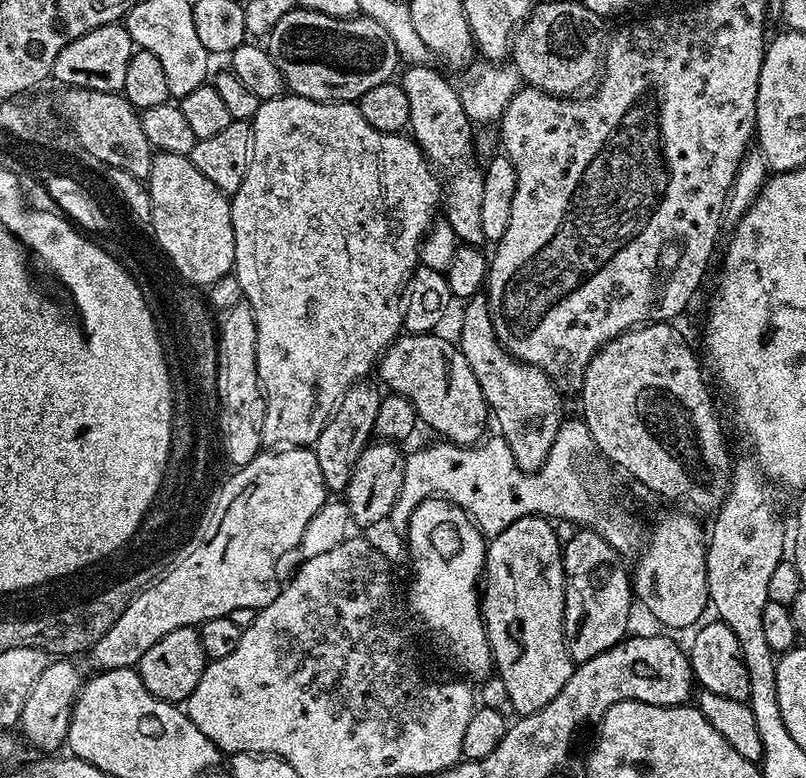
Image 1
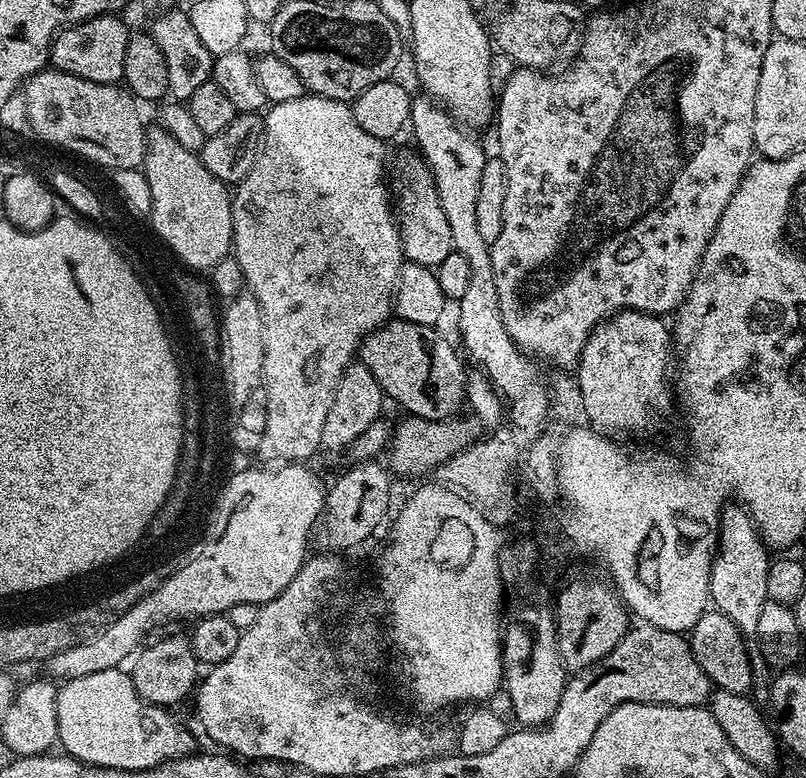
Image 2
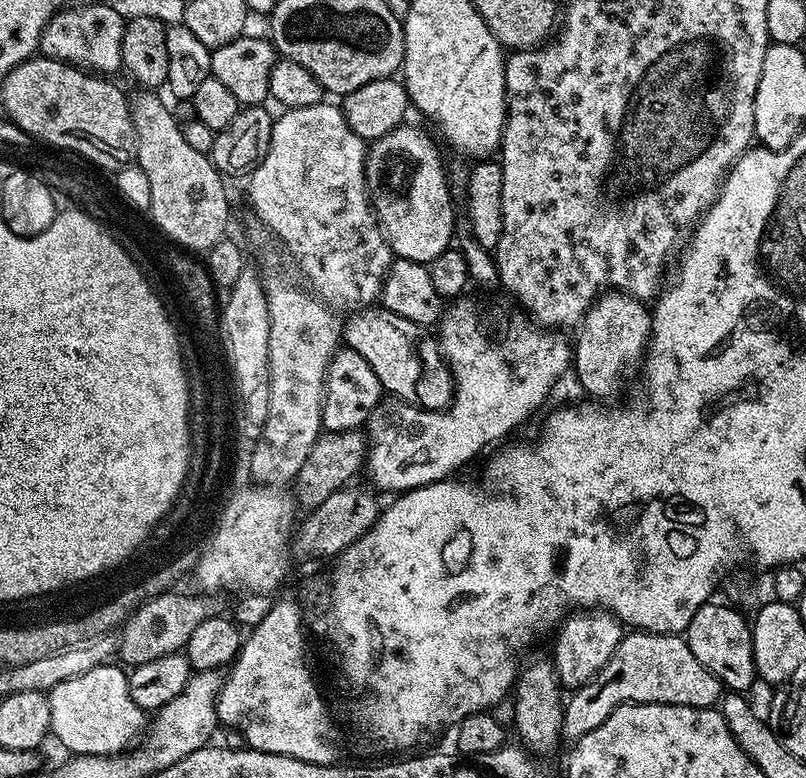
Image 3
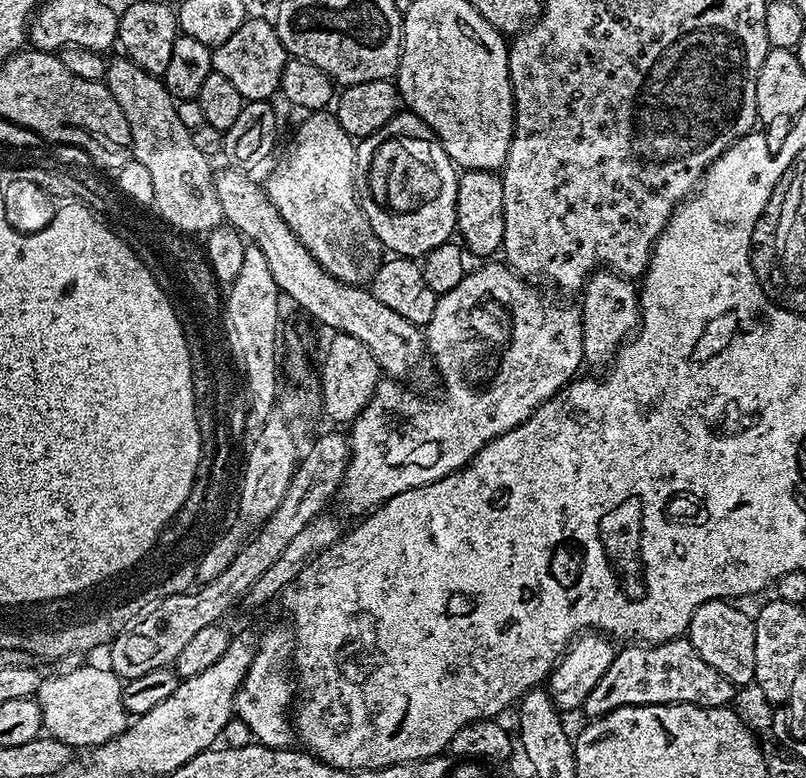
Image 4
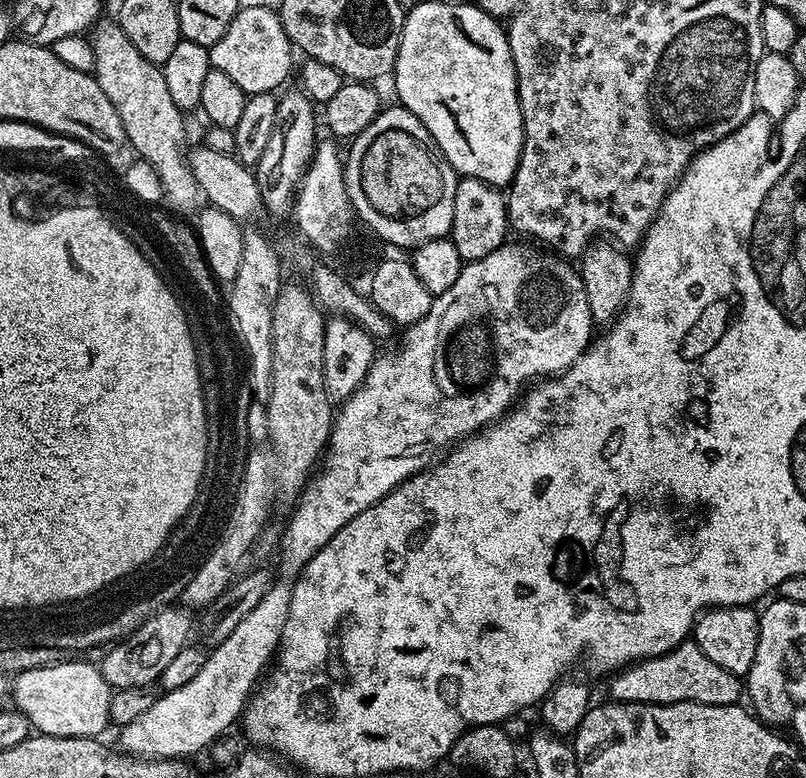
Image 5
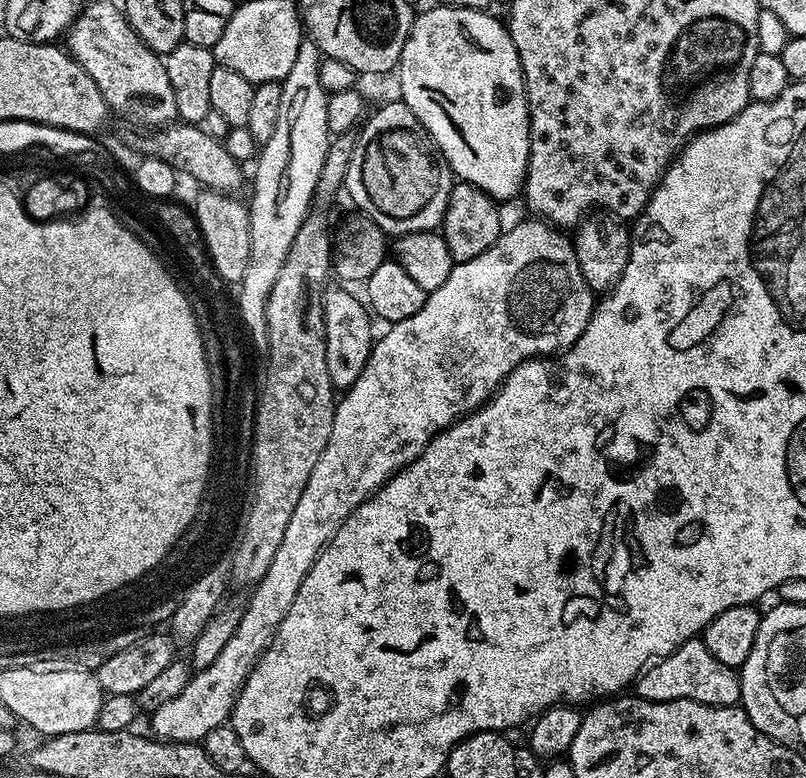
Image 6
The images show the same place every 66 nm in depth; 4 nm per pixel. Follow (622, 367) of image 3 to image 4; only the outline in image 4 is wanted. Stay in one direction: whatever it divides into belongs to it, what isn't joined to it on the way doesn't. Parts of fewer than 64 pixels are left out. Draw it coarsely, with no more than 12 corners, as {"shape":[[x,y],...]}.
{"shape":[[597,270],[584,281],[587,367],[612,363],[640,323],[638,288]]}

